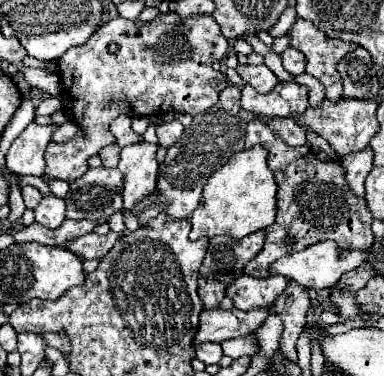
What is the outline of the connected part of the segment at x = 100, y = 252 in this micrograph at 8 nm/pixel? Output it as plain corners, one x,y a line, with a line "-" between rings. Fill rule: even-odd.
109,232
105,236
97,236
97,234
83,234
81,238
69,242
69,250
75,254
81,254
83,258
103,258
113,246
115,242
121,238
121,234

